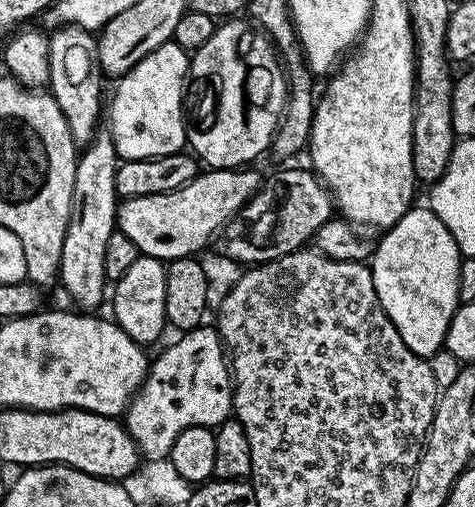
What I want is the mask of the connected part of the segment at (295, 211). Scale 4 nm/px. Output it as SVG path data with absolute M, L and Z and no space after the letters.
M309 168L286 169L282 177L263 180L259 190L238 214L226 222L217 238L216 246L230 261L239 261L242 267L264 265L268 261L275 261L284 255L294 253L307 243L313 242L315 235L335 216L334 198L326 190L325 185Z

